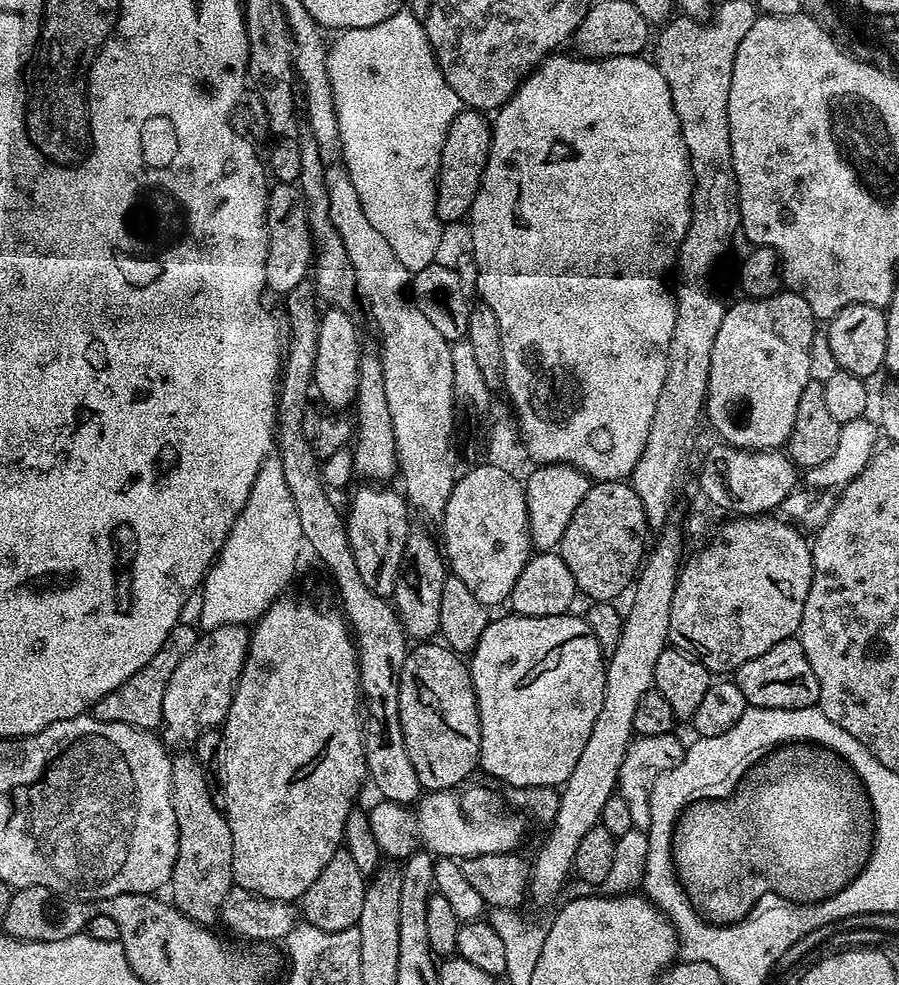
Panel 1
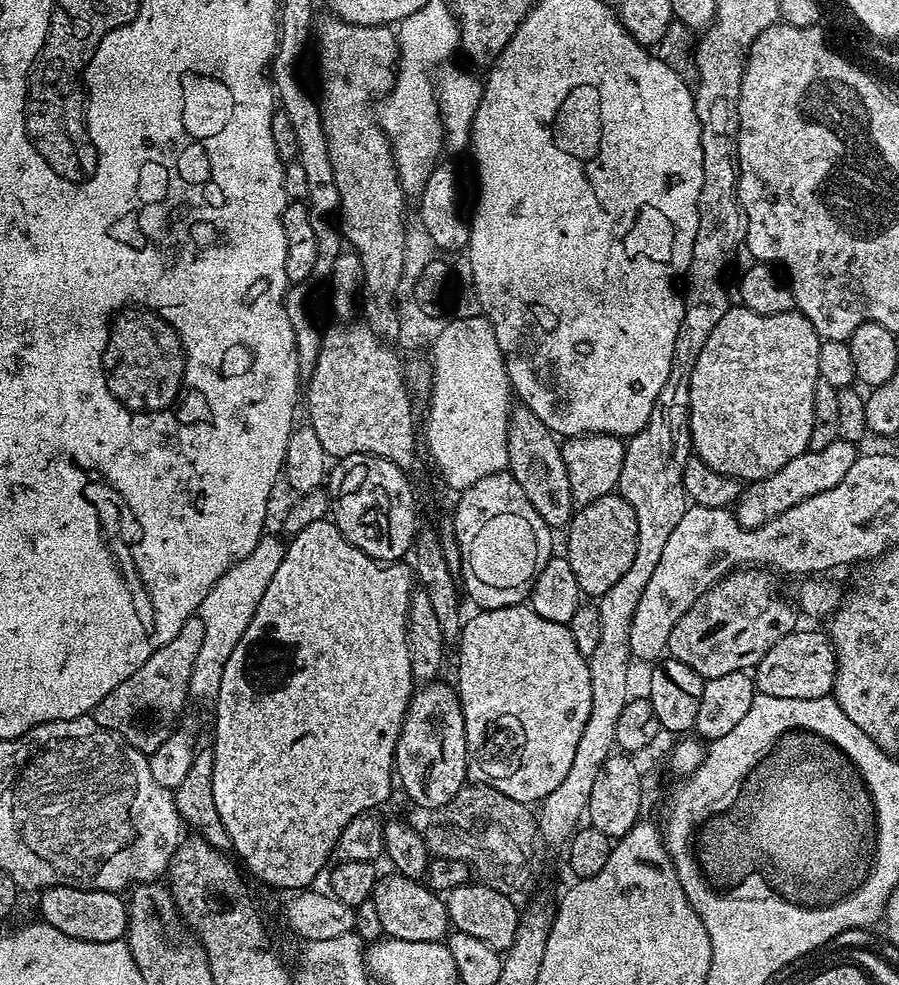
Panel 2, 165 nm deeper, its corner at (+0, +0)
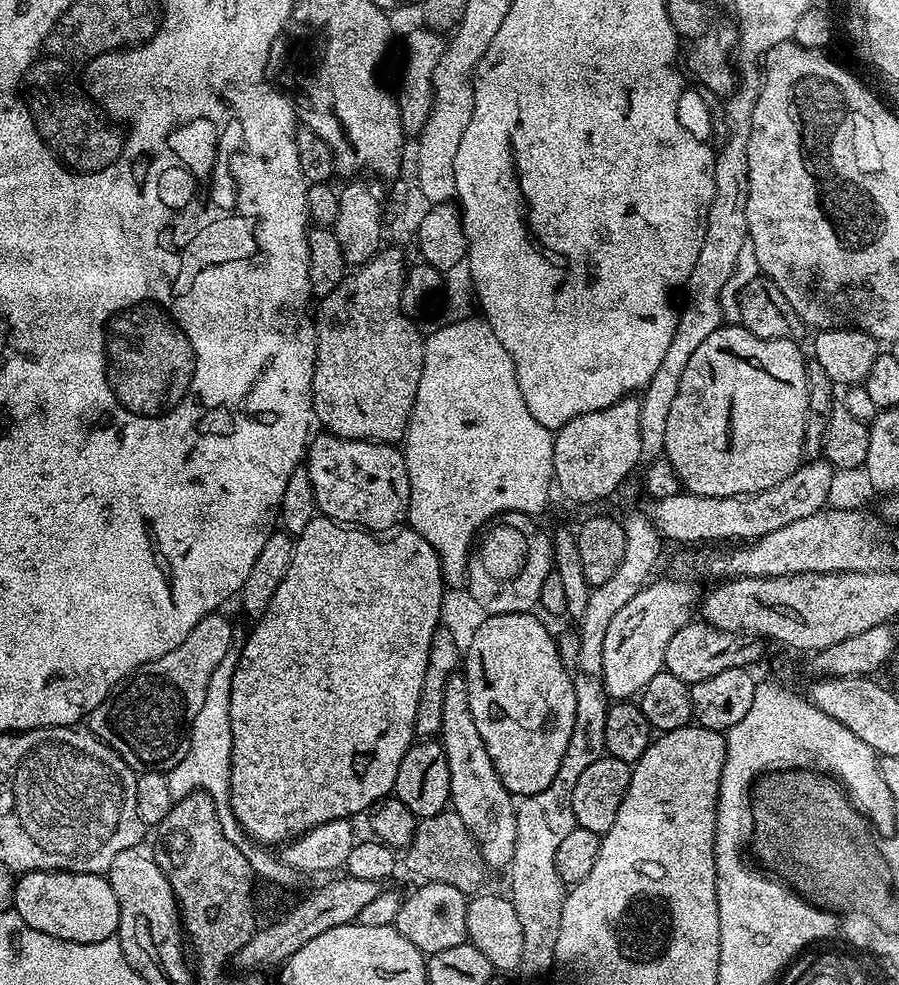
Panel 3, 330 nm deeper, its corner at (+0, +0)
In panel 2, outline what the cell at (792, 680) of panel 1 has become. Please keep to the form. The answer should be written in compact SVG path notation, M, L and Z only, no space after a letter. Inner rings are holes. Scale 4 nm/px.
M797 630L786 634L786 638L778 638L778 642L766 650L764 657L755 666L757 693L770 698L822 698L829 695L836 686L836 651L832 648L831 639L823 631L820 632Z

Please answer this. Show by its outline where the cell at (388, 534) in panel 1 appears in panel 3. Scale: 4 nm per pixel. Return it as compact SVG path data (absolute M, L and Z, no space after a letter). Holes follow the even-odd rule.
M320 434L306 449L306 467L310 486L314 490L319 515L345 526L355 526L380 534L383 528L395 529L396 523L408 515L410 478L406 474L403 451L391 444L372 444L368 440L347 440L341 436Z

